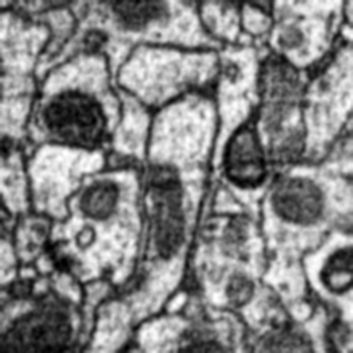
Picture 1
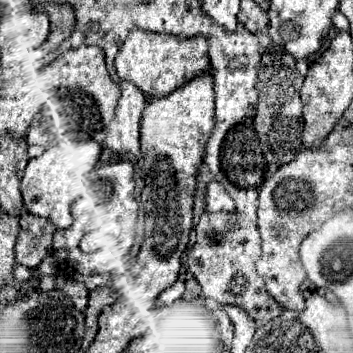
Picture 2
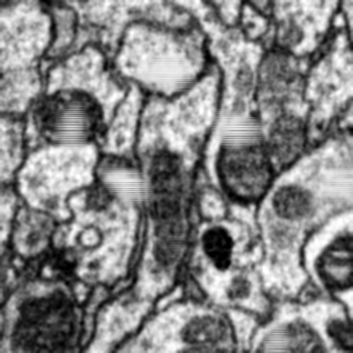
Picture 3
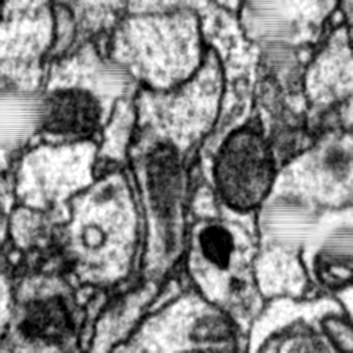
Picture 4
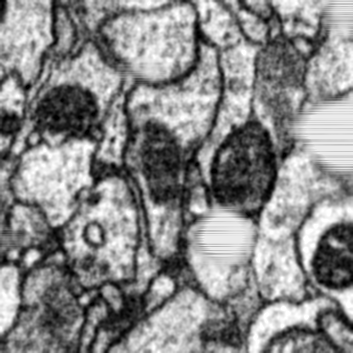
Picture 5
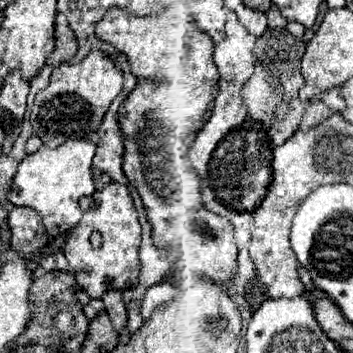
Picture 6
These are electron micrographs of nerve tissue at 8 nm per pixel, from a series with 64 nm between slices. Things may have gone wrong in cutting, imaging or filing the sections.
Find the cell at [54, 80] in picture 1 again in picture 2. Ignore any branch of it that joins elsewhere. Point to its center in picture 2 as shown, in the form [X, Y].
[76, 99]

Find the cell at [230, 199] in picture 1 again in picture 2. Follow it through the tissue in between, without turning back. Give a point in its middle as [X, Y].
[218, 201]

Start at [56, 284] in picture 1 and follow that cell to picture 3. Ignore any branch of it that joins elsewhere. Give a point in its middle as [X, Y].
[81, 291]

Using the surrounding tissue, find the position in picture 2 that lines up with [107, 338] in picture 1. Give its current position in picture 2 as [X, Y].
[109, 343]

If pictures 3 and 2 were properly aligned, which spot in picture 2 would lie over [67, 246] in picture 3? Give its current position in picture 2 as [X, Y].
[69, 251]

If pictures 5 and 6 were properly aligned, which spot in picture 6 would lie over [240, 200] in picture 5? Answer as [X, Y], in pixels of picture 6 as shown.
[239, 193]

